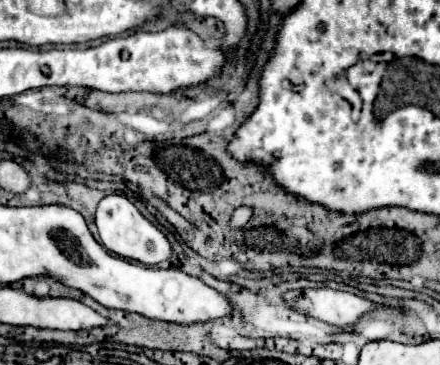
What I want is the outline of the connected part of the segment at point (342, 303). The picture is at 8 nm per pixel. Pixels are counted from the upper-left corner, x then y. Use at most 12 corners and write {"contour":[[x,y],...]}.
{"contour":[[331,287],[287,291],[297,313],[341,329],[377,305]]}

